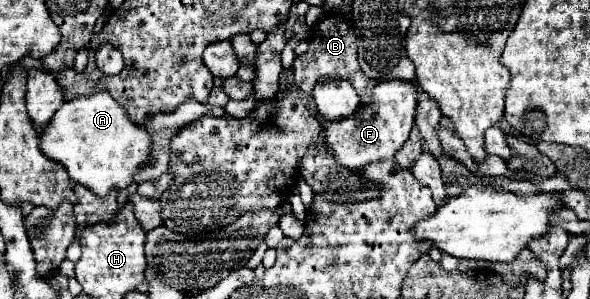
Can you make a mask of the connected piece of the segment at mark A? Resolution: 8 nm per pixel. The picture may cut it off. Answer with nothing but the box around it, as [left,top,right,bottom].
[39,92,151,196]

